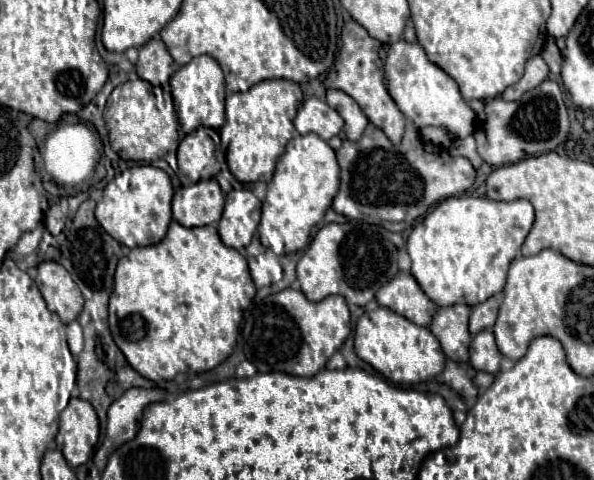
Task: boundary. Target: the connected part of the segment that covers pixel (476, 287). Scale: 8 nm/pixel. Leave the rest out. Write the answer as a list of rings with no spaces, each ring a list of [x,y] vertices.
[[[464,194],[441,201],[421,223],[417,223],[407,239],[407,251],[411,257],[411,275],[417,279],[427,297],[439,307],[466,303],[479,305],[491,295],[505,287],[505,277],[509,263],[521,249],[531,225],[533,225],[533,205],[527,199],[515,199],[509,203],[491,201],[486,197]]]

